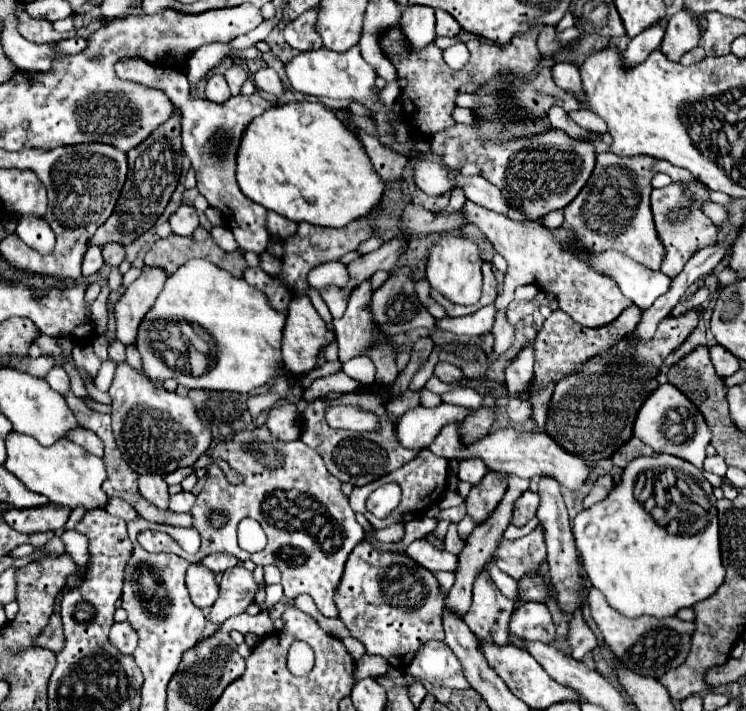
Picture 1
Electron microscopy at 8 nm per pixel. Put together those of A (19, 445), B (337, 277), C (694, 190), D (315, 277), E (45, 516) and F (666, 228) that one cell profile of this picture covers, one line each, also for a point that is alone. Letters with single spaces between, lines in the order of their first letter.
A
B D
C F
E

